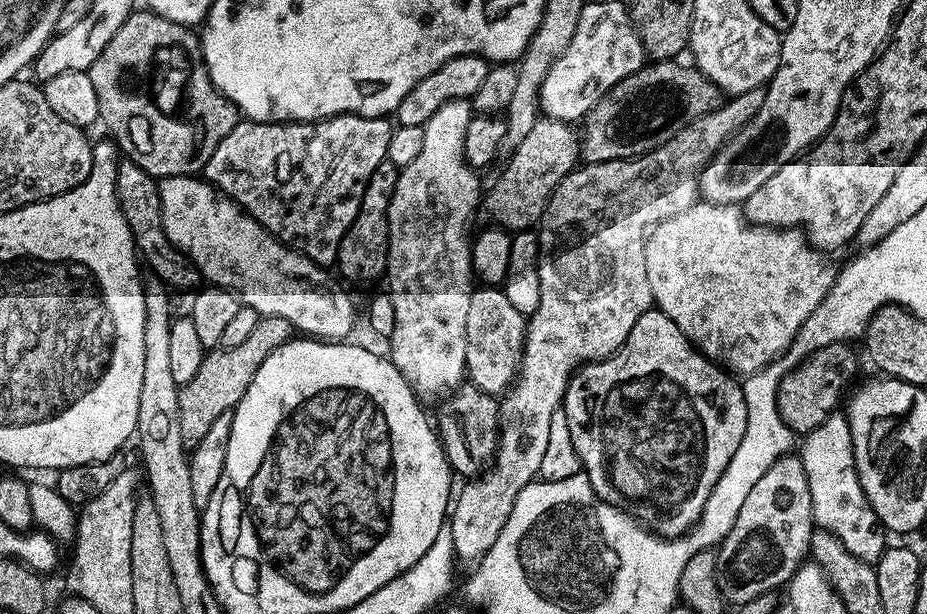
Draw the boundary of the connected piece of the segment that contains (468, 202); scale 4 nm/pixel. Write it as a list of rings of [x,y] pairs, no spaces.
[[[455,100],[454,102],[446,102],[446,106],[442,106],[442,110],[438,110],[424,123],[422,150],[418,150],[418,158],[414,158],[414,162],[410,162],[406,167],[400,169],[400,177],[388,207],[388,243],[386,245],[386,253],[388,252],[388,285],[386,285],[386,291],[392,296],[394,304],[394,332],[390,337],[390,344],[392,344],[390,359],[395,364],[396,369],[407,378],[417,397],[420,398],[425,398],[424,396],[447,397],[449,393],[460,387],[466,376],[467,314],[469,313],[470,300],[474,291],[470,236],[468,238],[468,219],[471,218],[472,211],[478,208],[482,200],[480,180],[476,177],[479,176],[477,169],[469,166],[464,158],[464,136],[468,133],[468,125],[473,123],[473,120],[474,113],[471,103],[466,100]]]

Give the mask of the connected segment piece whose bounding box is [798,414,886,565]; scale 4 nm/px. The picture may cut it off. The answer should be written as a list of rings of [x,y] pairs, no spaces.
[[[847,415],[828,416],[822,426],[807,433],[803,440],[804,445],[798,448],[798,455],[806,470],[806,482],[810,486],[815,527],[825,528],[834,534],[834,538],[838,538],[838,542],[842,542],[842,546],[846,546],[846,550],[850,550],[850,554],[875,565],[886,547],[886,529],[860,485]]]

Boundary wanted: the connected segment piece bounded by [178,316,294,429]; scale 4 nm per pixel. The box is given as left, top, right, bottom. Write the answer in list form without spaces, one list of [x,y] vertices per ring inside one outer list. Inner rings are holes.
[[[261,316],[258,326],[254,326],[250,338],[233,348],[219,347],[209,351],[202,366],[190,382],[179,385],[178,406],[180,407],[181,425],[201,424],[205,429],[212,426],[219,415],[231,413],[236,403],[246,394],[250,382],[270,353],[278,350],[287,340],[293,339],[294,329],[286,318]]]

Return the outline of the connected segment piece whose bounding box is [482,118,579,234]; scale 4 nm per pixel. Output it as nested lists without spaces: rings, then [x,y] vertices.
[[[540,118],[522,144],[507,157],[504,173],[483,197],[482,208],[488,211],[492,219],[489,221],[512,234],[535,229],[544,217],[553,190],[574,171],[578,155],[578,136],[571,123]]]

